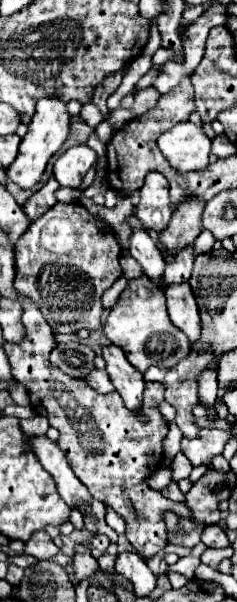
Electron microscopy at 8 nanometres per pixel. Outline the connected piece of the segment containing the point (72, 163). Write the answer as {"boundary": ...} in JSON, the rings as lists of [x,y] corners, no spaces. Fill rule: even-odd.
{"boundary":[[[76,144],[58,158],[58,162],[54,164],[54,176],[60,186],[76,188],[80,186],[82,176],[92,168],[96,158],[96,152],[88,144]]]}

